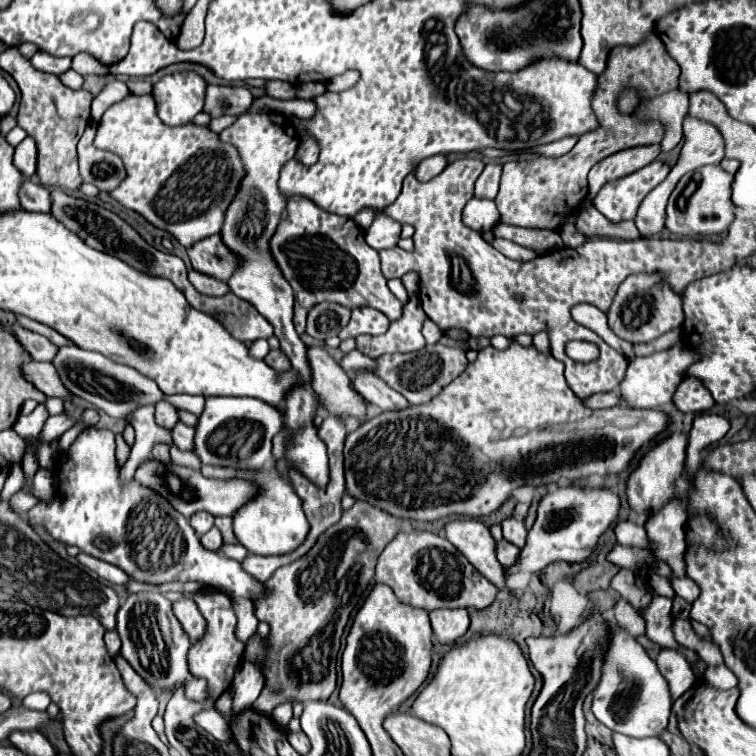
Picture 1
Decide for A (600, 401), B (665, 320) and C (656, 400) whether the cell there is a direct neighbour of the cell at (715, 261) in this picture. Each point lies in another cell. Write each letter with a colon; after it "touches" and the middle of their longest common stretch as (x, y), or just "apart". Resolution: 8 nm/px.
A: touches (598, 392)
B: touches (644, 272)
C: touches (623, 376)

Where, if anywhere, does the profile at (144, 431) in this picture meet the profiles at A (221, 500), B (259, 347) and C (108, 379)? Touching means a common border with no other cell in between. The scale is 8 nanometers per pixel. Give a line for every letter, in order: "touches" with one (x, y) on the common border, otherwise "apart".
A: touches (139, 464)
B: apart
C: touches (136, 409)

